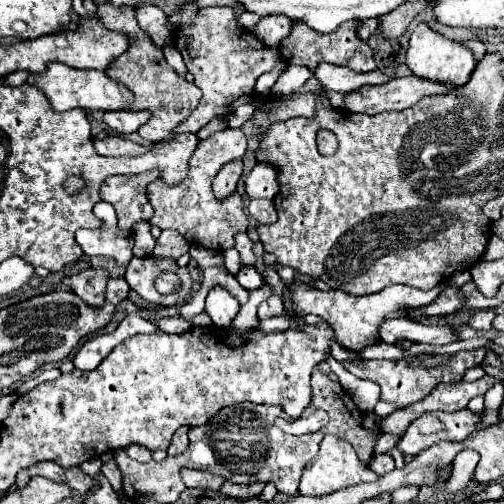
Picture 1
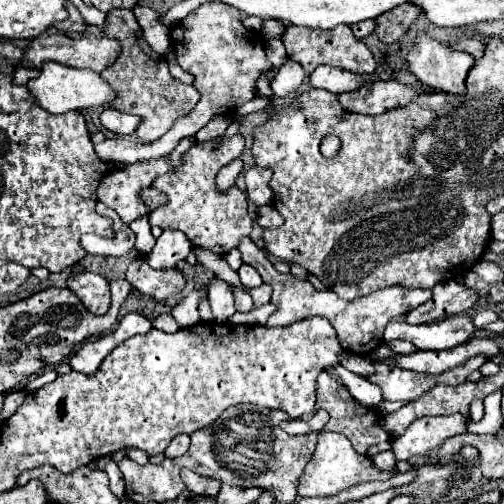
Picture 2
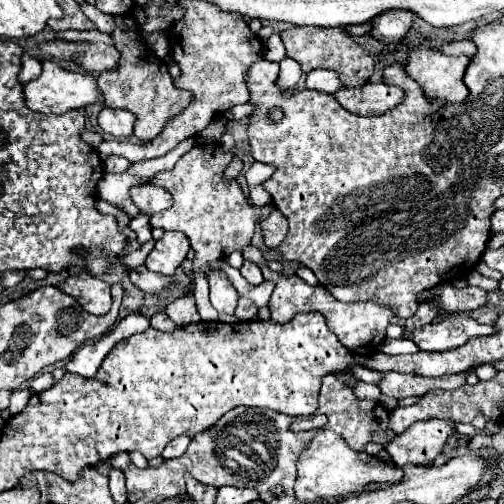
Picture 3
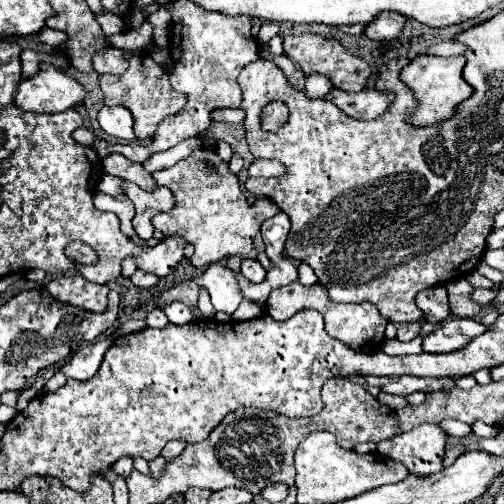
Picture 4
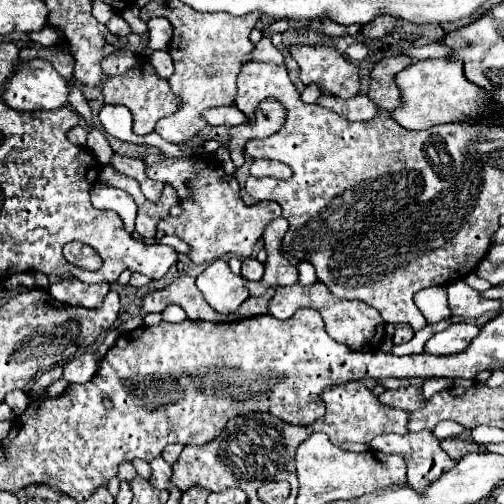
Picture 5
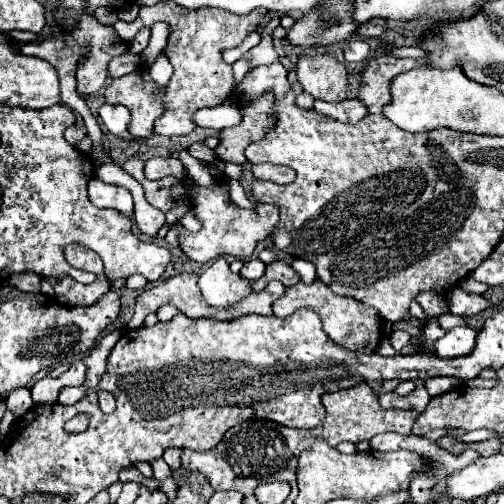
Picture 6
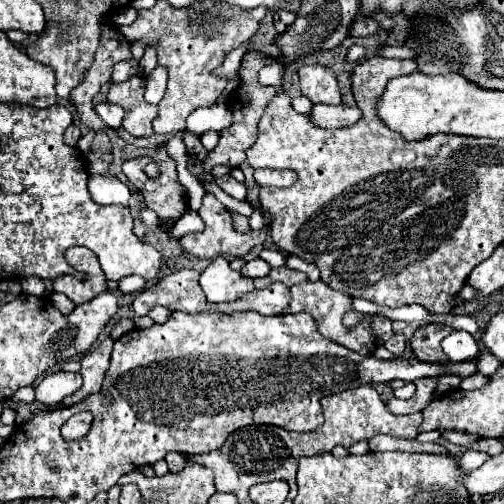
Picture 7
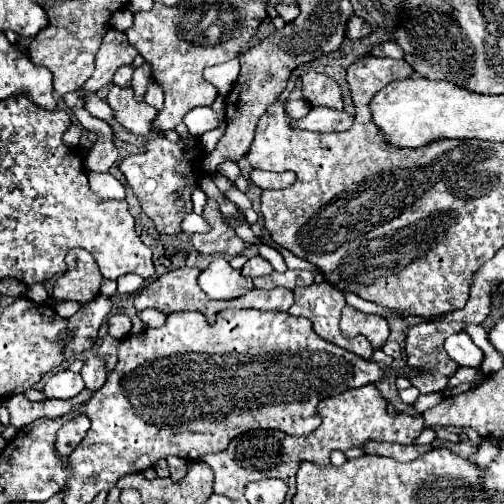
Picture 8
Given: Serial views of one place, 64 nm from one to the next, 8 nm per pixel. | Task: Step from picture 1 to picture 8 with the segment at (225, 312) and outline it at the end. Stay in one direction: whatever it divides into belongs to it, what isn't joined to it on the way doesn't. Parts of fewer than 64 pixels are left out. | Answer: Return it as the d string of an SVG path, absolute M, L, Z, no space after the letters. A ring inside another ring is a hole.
M216 256L210 262L210 266L198 276L198 284L212 300L232 300L254 288L252 278L234 270L224 256Z

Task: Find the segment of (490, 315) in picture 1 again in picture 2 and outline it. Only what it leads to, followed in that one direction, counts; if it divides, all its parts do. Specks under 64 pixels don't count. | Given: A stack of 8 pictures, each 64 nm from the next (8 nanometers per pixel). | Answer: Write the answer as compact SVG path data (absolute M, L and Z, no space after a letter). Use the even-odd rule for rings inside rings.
M482 310L472 318L472 322L476 324L476 328L478 329L488 326L488 324L492 323L492 320L498 320L498 314L494 314L490 310Z

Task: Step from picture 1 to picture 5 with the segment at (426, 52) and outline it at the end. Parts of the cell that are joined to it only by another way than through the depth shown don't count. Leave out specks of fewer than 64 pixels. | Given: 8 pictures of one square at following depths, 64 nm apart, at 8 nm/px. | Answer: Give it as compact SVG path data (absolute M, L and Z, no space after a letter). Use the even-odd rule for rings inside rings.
M440 58L440 60L416 60L400 74L396 74L396 84L402 92L402 106L392 112L392 118L408 130L426 130L436 124L460 122L472 116L490 112L494 106L490 98L472 82L464 78L460 60Z

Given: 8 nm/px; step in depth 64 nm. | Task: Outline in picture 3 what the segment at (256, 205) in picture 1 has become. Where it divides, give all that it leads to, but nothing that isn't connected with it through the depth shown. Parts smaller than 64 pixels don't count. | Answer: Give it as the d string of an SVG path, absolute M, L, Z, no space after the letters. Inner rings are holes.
M272 208L270 216L260 222L260 228L264 232L266 246L268 248L276 248L284 240L286 232L288 232L288 222L286 222L286 216L280 210Z

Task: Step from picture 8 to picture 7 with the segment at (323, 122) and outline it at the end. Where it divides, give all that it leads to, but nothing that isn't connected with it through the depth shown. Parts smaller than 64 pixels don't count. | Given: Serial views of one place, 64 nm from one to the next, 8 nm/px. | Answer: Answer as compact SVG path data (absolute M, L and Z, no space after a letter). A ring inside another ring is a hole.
M316 104L312 108L312 122L316 126L322 128L342 128L342 126L352 126L360 120L362 112L360 108L354 106L346 106L346 104L338 104L338 106L330 106L330 104Z

